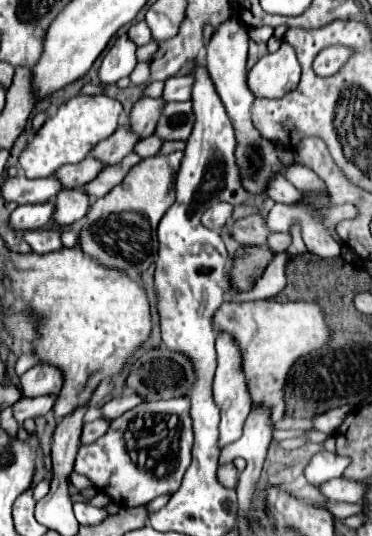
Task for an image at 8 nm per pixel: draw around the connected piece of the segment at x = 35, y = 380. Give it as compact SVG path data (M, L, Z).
M34 365L20 377L20 391L24 399L40 395L58 395L62 389L62 373L50 365Z

